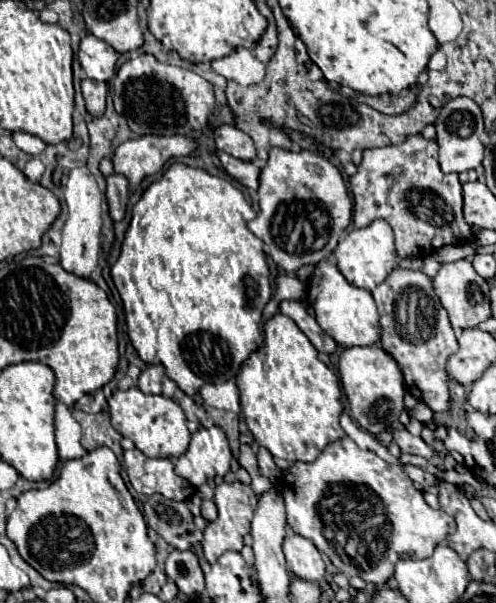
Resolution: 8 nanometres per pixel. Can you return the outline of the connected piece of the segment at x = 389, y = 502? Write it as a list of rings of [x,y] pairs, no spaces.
[[[350,437],[326,445],[314,463],[296,461],[288,473],[284,473],[280,491],[284,493],[288,523],[294,531],[310,539],[320,553],[328,555],[338,571],[348,577],[358,575],[366,583],[374,585],[384,585],[394,575],[394,565],[402,557],[430,557],[436,545],[456,529],[456,521],[448,513],[442,509],[432,509],[424,501],[422,493],[414,487],[412,479],[402,471],[400,465],[390,465],[376,453],[358,449]]]

